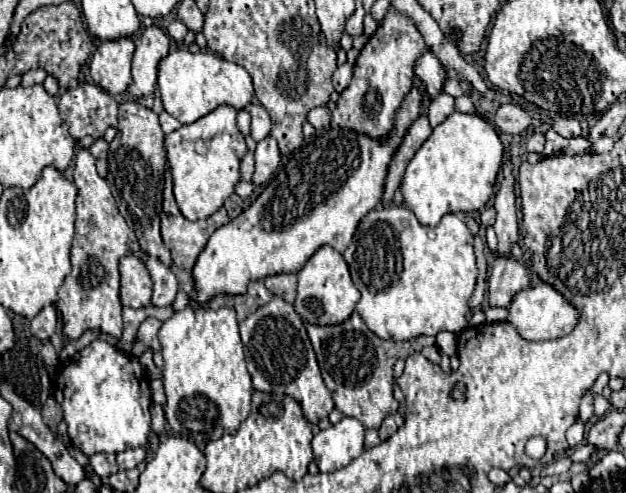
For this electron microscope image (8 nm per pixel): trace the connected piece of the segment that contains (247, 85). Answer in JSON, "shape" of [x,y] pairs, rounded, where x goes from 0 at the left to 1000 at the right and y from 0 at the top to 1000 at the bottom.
{"shape":[[[280,101],[267,110],[254,130],[254,183],[264,223],[289,252],[305,252],[321,235],[340,227],[353,211],[388,223],[404,199],[404,170],[398,146],[382,130],[350,118],[340,105],[305,110],[302,101]]]}

